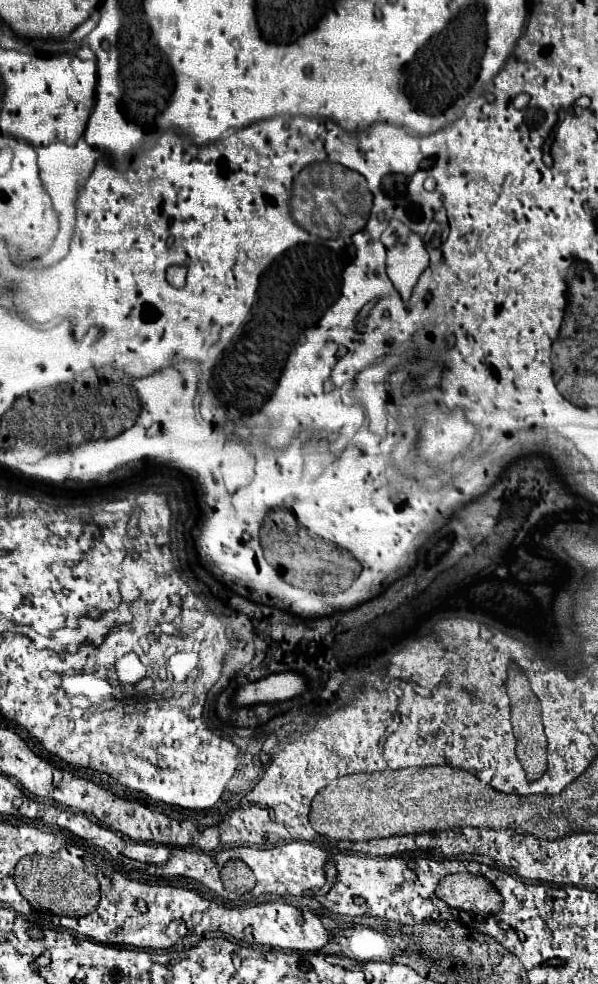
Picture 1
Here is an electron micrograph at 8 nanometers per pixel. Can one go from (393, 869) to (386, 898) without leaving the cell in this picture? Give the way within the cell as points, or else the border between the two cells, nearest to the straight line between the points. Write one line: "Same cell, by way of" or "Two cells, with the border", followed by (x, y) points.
Same cell, by way of (383, 882)

